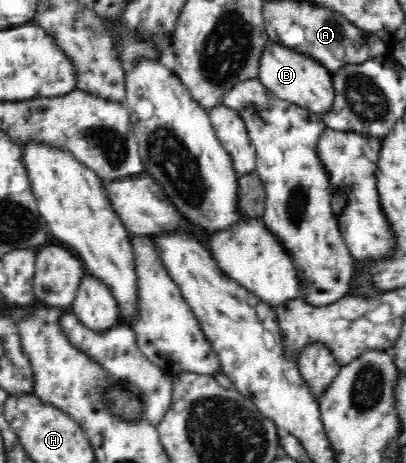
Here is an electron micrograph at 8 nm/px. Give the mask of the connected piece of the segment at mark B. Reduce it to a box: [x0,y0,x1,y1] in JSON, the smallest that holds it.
[259,41,336,117]

